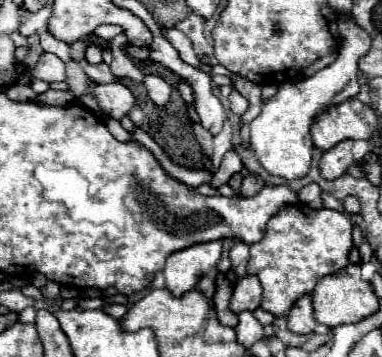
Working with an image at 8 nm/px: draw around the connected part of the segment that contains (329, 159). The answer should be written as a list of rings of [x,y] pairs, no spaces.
[[[347,140],[347,142],[341,142],[339,146],[335,146],[335,150],[323,152],[323,156],[319,160],[321,176],[323,178],[339,178],[339,176],[343,176],[349,170],[349,166],[355,162],[351,148],[353,148],[353,142]]]

